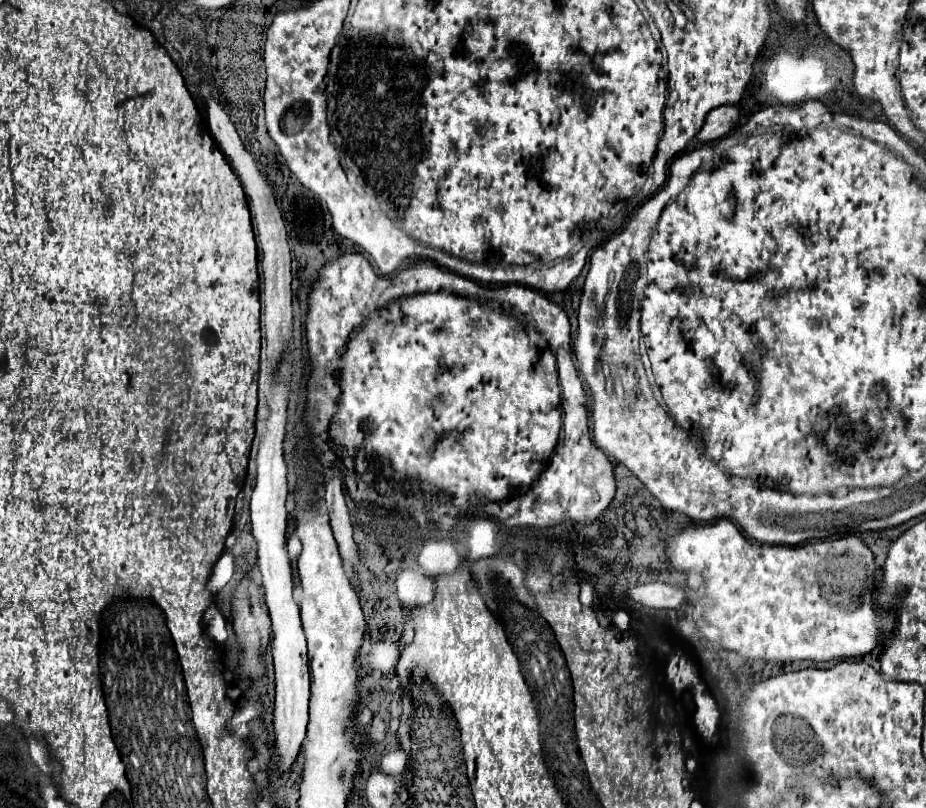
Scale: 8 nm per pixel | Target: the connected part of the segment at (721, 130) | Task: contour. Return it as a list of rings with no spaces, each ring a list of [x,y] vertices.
[[[722,105],[708,113],[702,129],[696,133],[700,143],[712,143],[728,135],[738,125],[738,109],[734,105]]]

